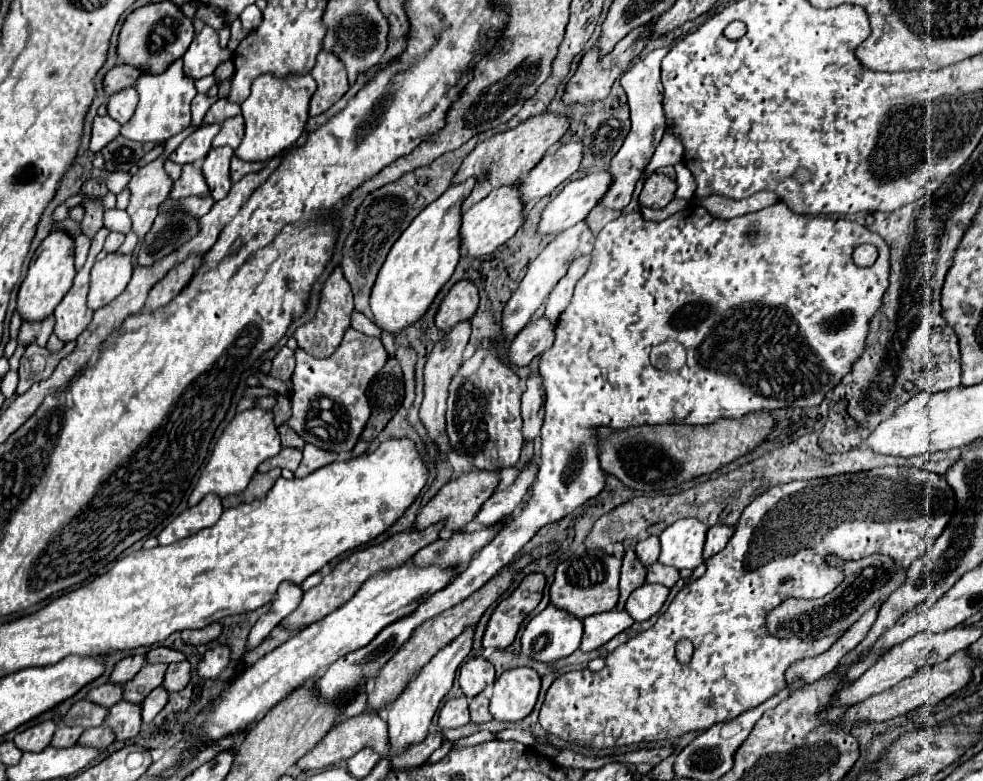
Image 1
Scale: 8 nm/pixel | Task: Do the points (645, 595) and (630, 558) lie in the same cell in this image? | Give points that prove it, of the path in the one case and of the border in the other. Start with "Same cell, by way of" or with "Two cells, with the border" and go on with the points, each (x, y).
Two cells, with the border (625, 610), (630, 594), (646, 583)

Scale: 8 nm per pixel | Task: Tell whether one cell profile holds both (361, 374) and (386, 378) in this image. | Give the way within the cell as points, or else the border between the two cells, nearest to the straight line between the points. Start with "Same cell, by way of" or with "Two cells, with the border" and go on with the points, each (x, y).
Two cells, with the border (359, 441), (360, 434), (363, 432), (371, 416), (371, 408), (366, 396), (369, 383), (388, 363), (389, 357)

